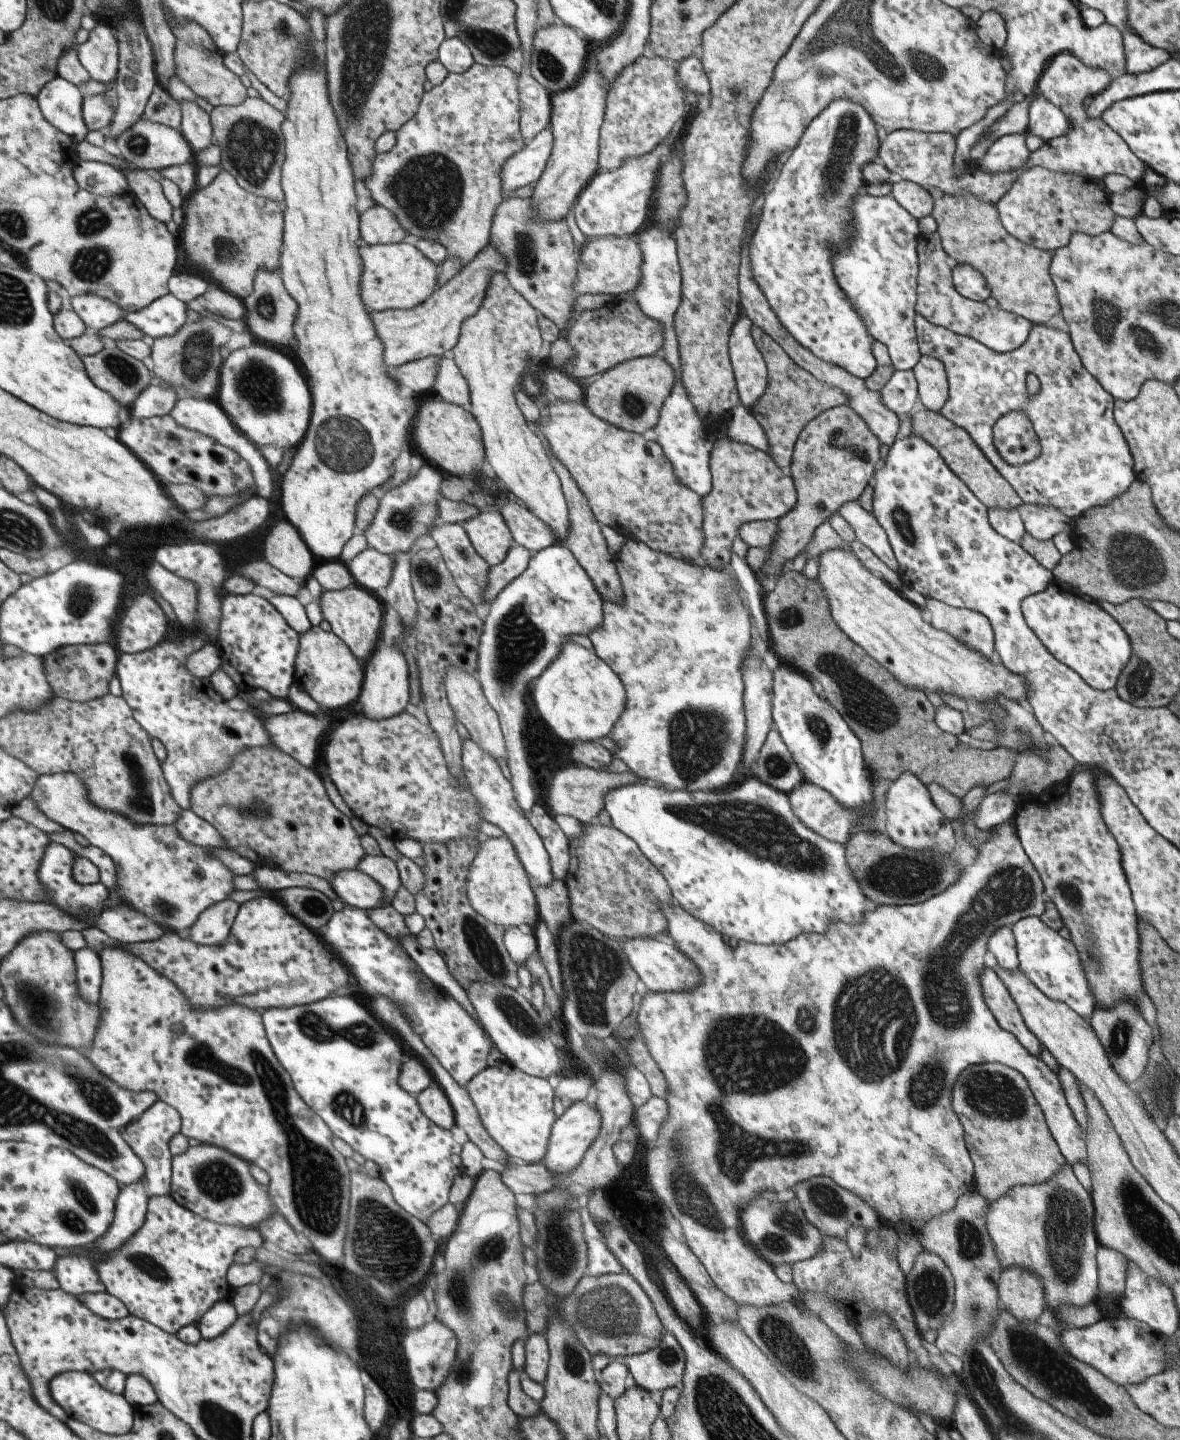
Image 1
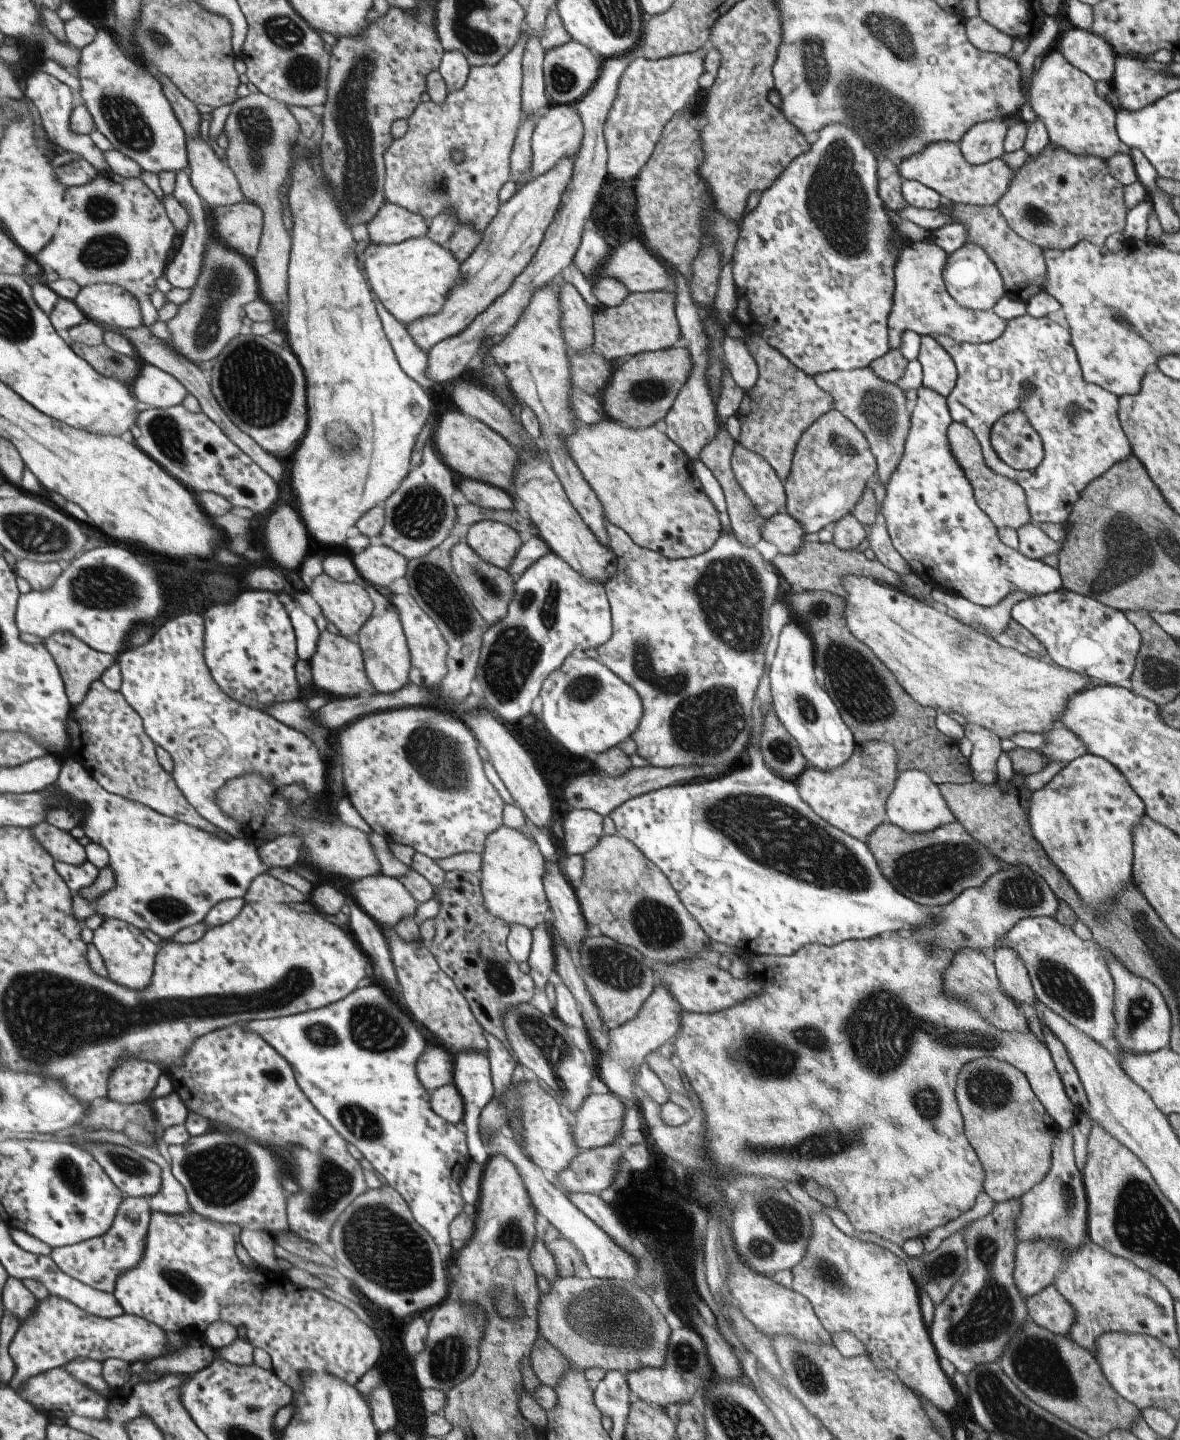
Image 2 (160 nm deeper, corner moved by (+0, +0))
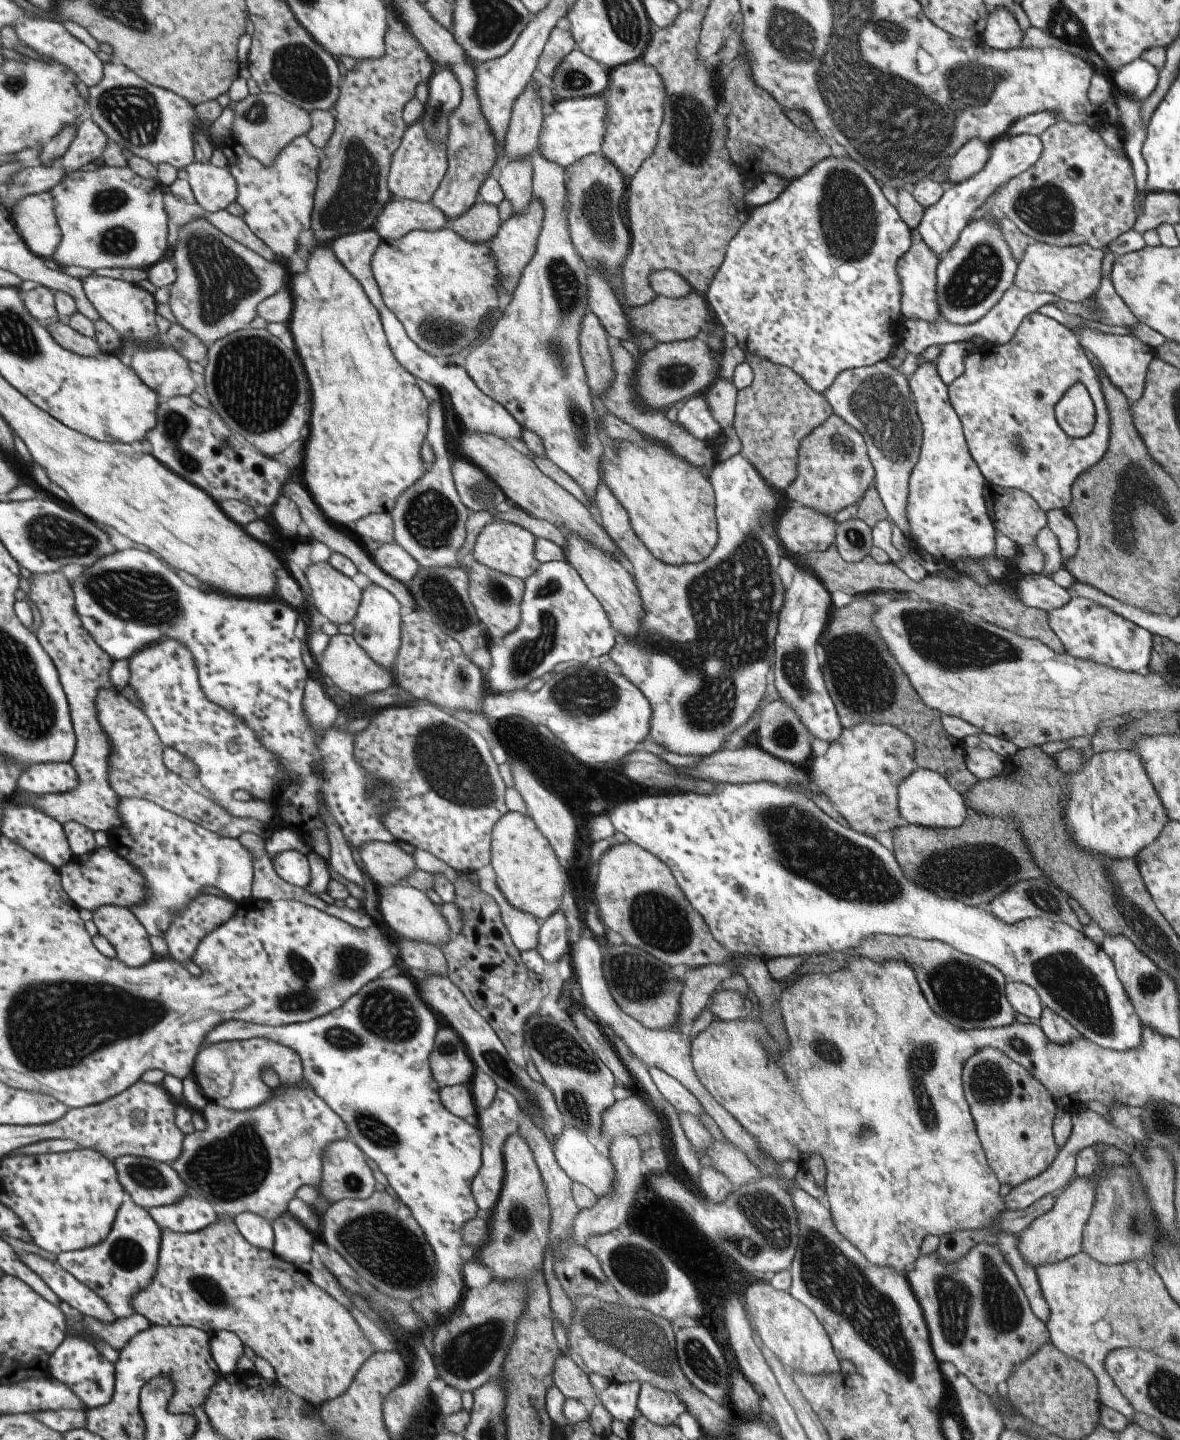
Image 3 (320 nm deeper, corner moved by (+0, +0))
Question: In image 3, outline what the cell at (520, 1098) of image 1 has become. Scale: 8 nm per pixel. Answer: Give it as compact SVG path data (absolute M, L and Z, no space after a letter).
M564 1127L556 1141L551 1144L556 1163L568 1176L568 1181L579 1182L587 1186L598 1198L614 1192L615 1171L611 1161L599 1153L587 1141L585 1134L573 1127Z

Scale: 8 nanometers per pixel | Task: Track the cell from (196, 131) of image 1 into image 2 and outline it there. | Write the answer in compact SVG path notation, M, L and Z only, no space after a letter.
M199 135L189 137L188 155L194 189L208 209L213 210L248 200L236 172L233 172L228 164L219 161L215 150Z

